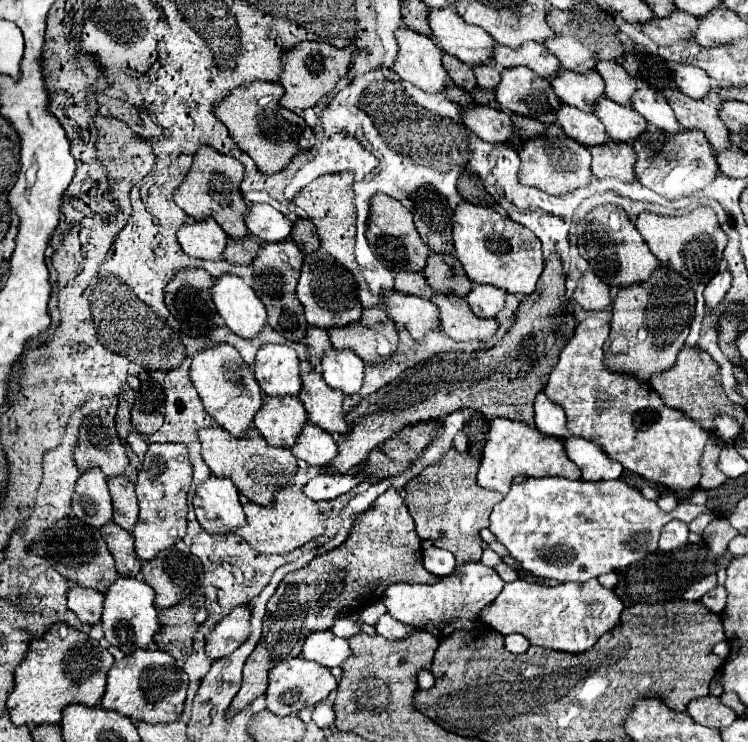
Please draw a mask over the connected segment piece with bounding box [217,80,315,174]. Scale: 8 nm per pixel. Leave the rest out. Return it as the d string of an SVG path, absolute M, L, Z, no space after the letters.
M257 80L249 88L233 92L217 106L217 118L229 128L235 144L255 160L259 172L263 174L281 172L297 154L315 146L313 128L307 126L301 116L279 104L283 94L285 88L279 82Z

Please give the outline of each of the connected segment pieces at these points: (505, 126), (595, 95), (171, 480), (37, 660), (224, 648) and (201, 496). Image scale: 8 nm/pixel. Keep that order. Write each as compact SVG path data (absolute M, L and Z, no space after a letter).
M489 106L461 108L465 126L481 140L491 144L507 144L513 136L513 114Z
M561 70L559 76L551 80L551 86L555 94L561 98L561 102L575 106L589 114L595 112L595 104L599 102L599 98L605 96L603 78L595 70L587 74L575 74L569 70Z
M149 444L143 470L137 478L139 520L133 530L135 552L141 560L151 560L159 552L171 548L187 532L187 488L193 480L193 466L185 444Z
M57 622L51 626L51 630L45 632L43 638L29 644L29 652L23 660L23 664L15 670L15 690L11 692L7 700L7 710L11 716L11 722L15 726L37 726L37 724L59 724L61 712L67 704L83 704L83 706L97 706L99 700L105 694L105 680L107 672L115 664L111 652L107 648L101 648L99 642L89 640L87 634Z
M241 604L237 608L233 608L229 612L229 616L225 616L213 632L207 634L207 654L213 660L219 660L227 654L231 654L233 650L237 650L249 636L249 630L245 630L249 626L251 620L251 610L249 604Z
M209 476L209 480L197 488L193 508L197 522L211 536L229 534L247 524L239 492L227 478Z

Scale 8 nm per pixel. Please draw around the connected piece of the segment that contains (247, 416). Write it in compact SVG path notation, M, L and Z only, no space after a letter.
M223 344L213 350L199 352L191 364L191 380L197 388L199 398L203 400L205 410L221 428L225 428L229 434L237 438L251 430L253 418L263 406L263 394L251 368L243 362L235 348Z

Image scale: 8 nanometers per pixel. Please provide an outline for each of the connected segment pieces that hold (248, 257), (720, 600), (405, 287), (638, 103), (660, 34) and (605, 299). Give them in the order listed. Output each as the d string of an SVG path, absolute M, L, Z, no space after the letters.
M249 236L247 240L231 240L227 242L225 248L225 260L231 264L251 264L257 256L257 252L261 250L263 242L255 236Z
M718 585L717 588L713 588L711 592L707 592L701 602L715 614L721 614L723 608L725 608L727 598L727 591L725 586Z
M399 272L395 276L395 290L411 296L421 296L425 300L433 300L435 296L421 272Z
M641 86L639 92L635 94L635 110L649 122L655 124L659 130L667 132L667 134L677 134L683 128L679 126L675 112L671 110L671 106L667 104L667 100L663 96L659 96L657 92L653 92L653 88L649 86Z
M675 12L667 20L655 18L655 24L647 24L643 32L659 46L675 44L677 40L691 40L699 28L699 20L687 12Z
M585 272L581 276L581 280L577 282L577 288L575 288L573 298L585 310L605 312L607 306L611 304L609 288L593 272Z

